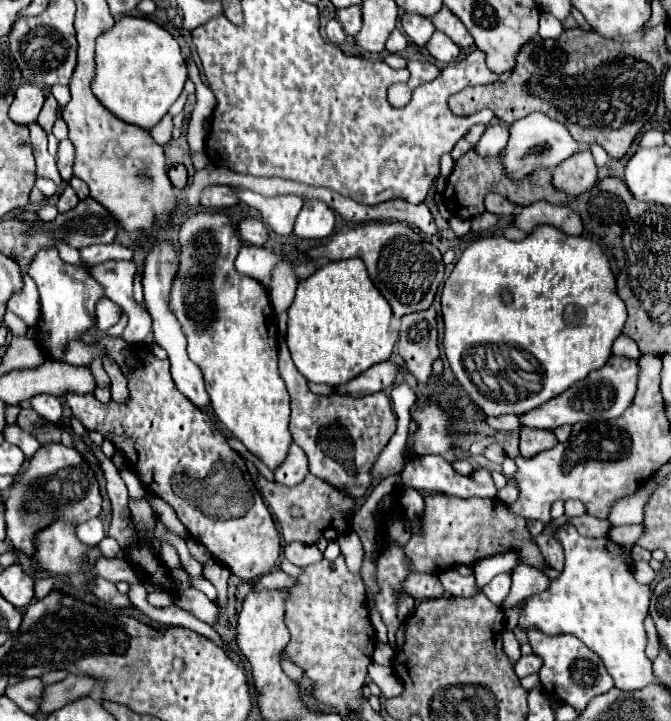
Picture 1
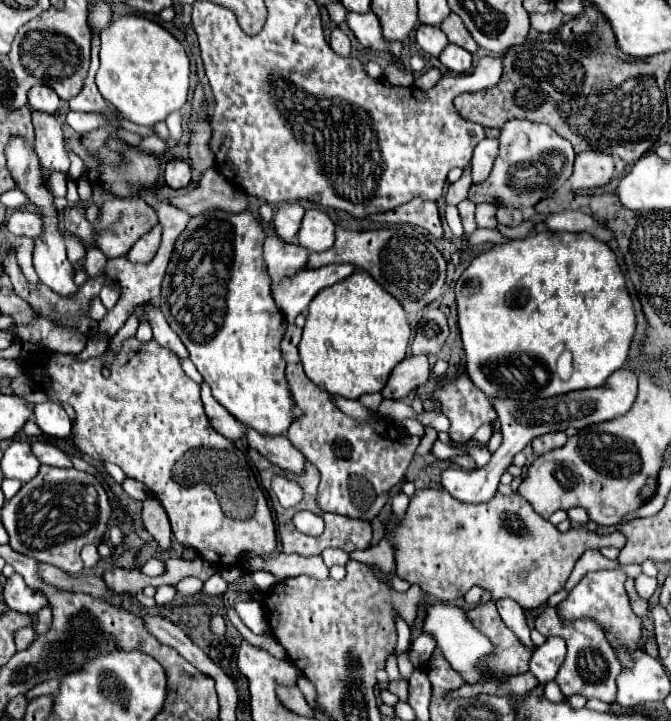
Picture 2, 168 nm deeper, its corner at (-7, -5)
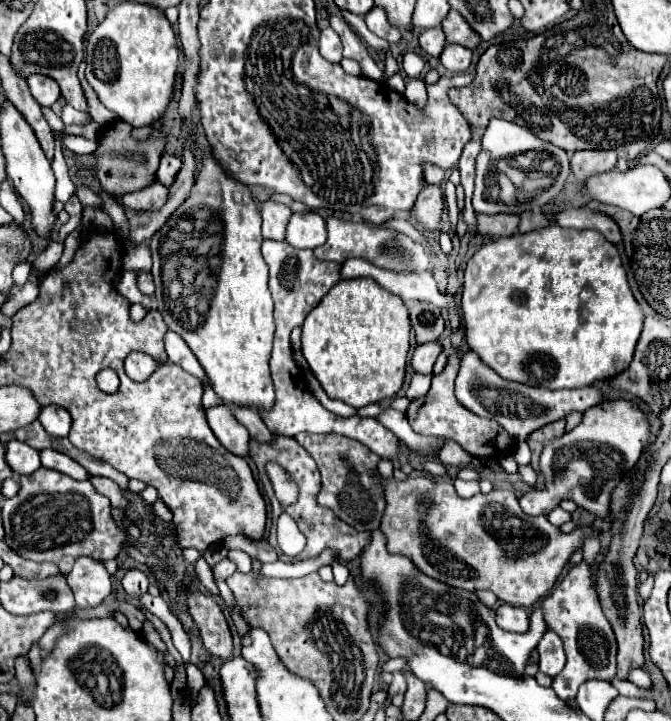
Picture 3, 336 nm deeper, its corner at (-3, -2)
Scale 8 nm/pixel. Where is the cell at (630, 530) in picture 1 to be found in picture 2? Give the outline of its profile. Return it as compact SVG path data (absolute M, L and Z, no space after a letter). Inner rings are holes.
M419 489L409 503L401 527L391 537L391 543L395 545L397 575L409 583L419 585L433 599L453 601L463 597L473 585L479 585L483 589L489 589L493 593L493 599L513 597L523 609L537 609L553 593L563 589L575 561L583 555L585 549L621 549L625 545L625 535L621 531L615 531L611 535L601 537L597 533L587 531L585 527L561 533L547 519L541 519L535 509L531 509L531 505L517 493L511 497L497 493L491 501L475 505L453 499L445 489Z

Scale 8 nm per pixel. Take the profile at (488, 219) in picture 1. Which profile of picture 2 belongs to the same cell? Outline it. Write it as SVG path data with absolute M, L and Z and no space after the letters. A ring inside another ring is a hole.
M523 221L523 223L521 223L521 225L517 225L517 227L497 225L497 229L499 229L499 233L501 233L501 235L505 235L505 237L511 237L511 239L523 239L523 237L527 237L527 235L531 233L533 225L531 225L531 223L527 223L527 221Z

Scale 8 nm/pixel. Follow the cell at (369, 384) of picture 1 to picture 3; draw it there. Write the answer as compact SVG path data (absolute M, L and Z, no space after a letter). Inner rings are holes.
M439 340L417 346L417 348L413 350L413 358L411 358L413 370L415 370L415 372L421 372L421 374L431 374L433 364L435 364L437 356L441 354L441 350L443 350L443 344L441 344Z

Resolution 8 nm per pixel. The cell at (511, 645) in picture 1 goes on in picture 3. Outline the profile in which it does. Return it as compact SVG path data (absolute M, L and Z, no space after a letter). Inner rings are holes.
M501 604L497 608L497 624L503 630L525 634L525 630L529 630L529 612L527 612L527 608Z

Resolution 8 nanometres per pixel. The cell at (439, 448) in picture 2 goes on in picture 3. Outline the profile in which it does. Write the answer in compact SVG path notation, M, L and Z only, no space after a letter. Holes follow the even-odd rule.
M297 434L295 440L311 454L321 472L323 488L317 496L317 502L331 508L337 518L357 530L377 530L385 512L385 496L381 486L373 478L373 472L377 472L377 462L381 458L361 442L339 434Z

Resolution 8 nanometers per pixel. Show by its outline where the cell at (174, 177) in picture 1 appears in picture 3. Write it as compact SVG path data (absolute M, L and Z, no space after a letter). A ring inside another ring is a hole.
M165 154L161 158L161 164L159 164L159 170L157 170L157 180L165 186L171 186L177 172L181 168L181 158L179 156L173 156L173 154Z

